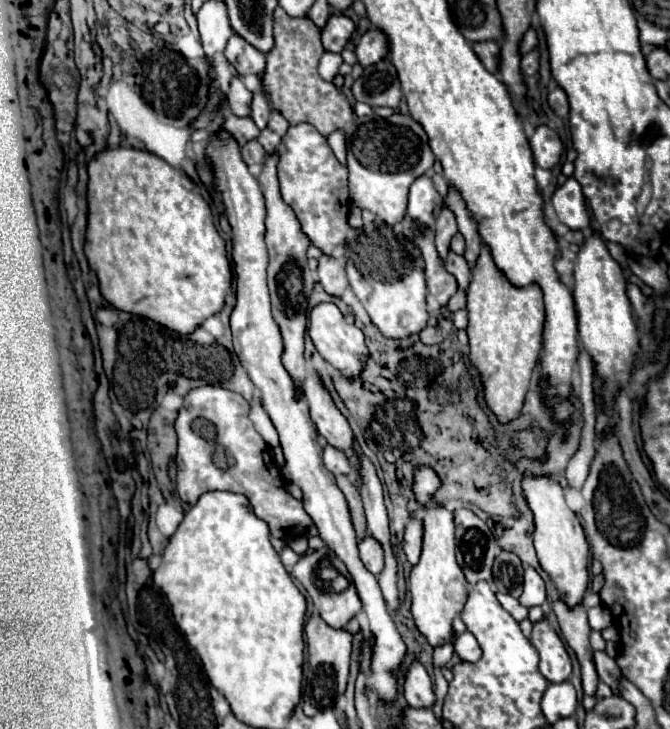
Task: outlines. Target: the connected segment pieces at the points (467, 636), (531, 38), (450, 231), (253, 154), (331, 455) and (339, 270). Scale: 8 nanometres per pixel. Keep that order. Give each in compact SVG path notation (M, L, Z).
M471 632L459 634L455 638L453 646L455 646L455 652L459 654L459 658L465 662L477 662L481 658L481 648L479 648L479 644Z
M530 27L527 34L525 34L525 36L521 38L521 42L519 42L519 54L523 56L523 54L531 52L531 50L535 48L535 44L538 44L536 30L534 27Z
M443 204L441 212L437 216L437 236L435 236L435 244L437 244L437 250L439 250L441 258L447 256L449 242L451 242L455 232L457 232L455 214L451 214L451 210L447 210L447 204Z
M249 140L249 142L241 148L241 154L243 154L243 162L245 162L247 166L263 164L263 160L265 160L265 150L263 150L263 146L261 146L257 140Z
M327 446L327 448L325 448L325 452L323 452L323 464L325 464L327 470L333 472L335 476L337 476L337 474L351 474L351 466L349 466L345 454L339 452L339 450L333 448L333 446Z
M321 256L319 258L319 282L325 288L325 292L333 296L341 296L347 288L347 278L345 278L345 266L341 260L331 258L331 256Z

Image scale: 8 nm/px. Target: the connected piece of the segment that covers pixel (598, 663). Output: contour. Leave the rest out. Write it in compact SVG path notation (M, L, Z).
M595 652L595 668L597 668L599 680L605 682L607 686L611 686L611 690L615 694L619 694L617 680L621 678L621 670L619 670L617 662L613 658L609 658L605 652Z

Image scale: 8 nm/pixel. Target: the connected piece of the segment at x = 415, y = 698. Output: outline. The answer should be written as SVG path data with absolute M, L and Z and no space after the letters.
M415 662L411 664L407 678L405 678L405 688L403 688L405 700L413 708L433 708L435 704L435 694L433 694L433 682L427 674L427 670Z

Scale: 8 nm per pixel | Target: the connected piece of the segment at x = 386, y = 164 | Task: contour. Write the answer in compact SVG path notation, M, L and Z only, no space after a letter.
M377 114L361 116L351 120L343 130L347 138L351 204L373 212L389 226L397 224L405 216L409 186L435 162L427 144L427 134L411 116L403 114L393 114L389 118L381 118Z

